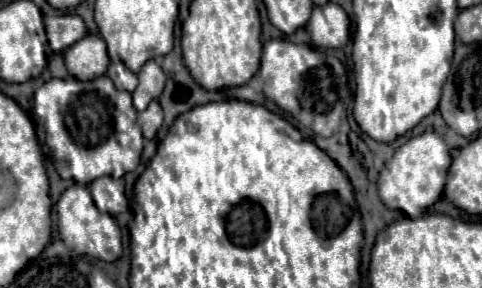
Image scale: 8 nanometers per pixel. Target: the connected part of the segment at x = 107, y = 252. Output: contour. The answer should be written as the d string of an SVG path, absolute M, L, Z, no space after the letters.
M74 184L68 190L64 190L56 204L56 212L58 212L58 234L70 250L74 250L76 254L104 260L104 262L114 262L120 258L122 254L120 228L110 214L102 214L94 206L92 196L86 186Z

